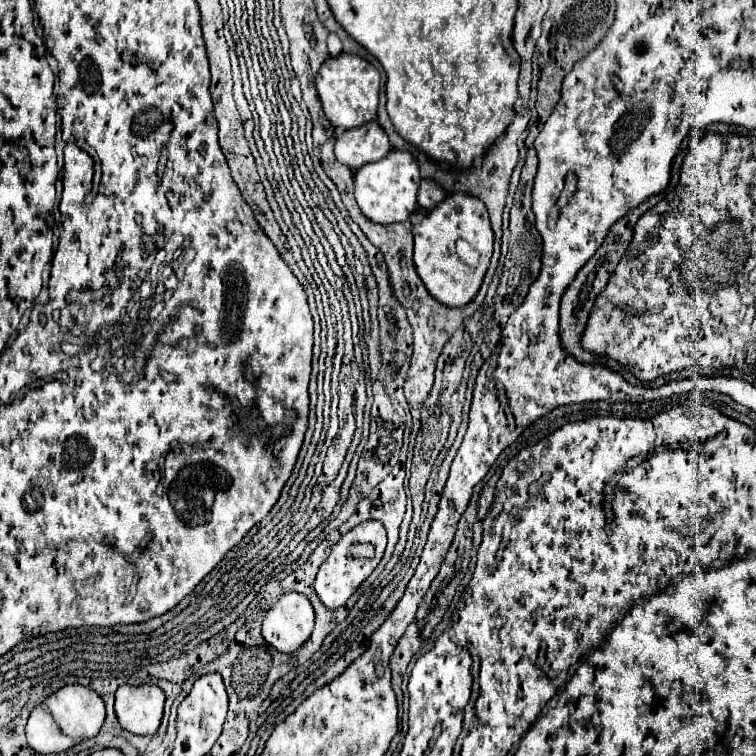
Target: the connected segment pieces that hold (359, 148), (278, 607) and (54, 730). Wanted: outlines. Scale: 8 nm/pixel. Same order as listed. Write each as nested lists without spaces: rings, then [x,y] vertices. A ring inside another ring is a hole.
[[[367,122],[365,126],[345,130],[335,142],[337,160],[353,172],[369,162],[381,160],[389,150],[389,138],[377,122]]]
[[[299,592],[281,596],[263,618],[263,638],[269,646],[283,654],[291,654],[311,636],[313,630],[313,606],[309,598]]]
[[[79,684],[65,686],[57,690],[55,694],[47,696],[39,706],[33,708],[25,726],[27,744],[37,754],[65,752],[83,740],[95,738],[95,734],[99,734],[103,726],[103,720],[105,720],[105,704],[95,690],[79,686]]]

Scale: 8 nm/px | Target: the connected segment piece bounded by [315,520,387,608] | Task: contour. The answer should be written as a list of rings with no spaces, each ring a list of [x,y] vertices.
[[[367,520],[359,526],[355,526],[351,532],[347,532],[319,568],[319,574],[315,578],[315,592],[317,592],[319,600],[327,608],[345,606],[345,602],[351,598],[351,594],[361,586],[361,582],[381,562],[385,546],[387,546],[387,534],[385,534],[383,522],[379,522],[379,520]]]

